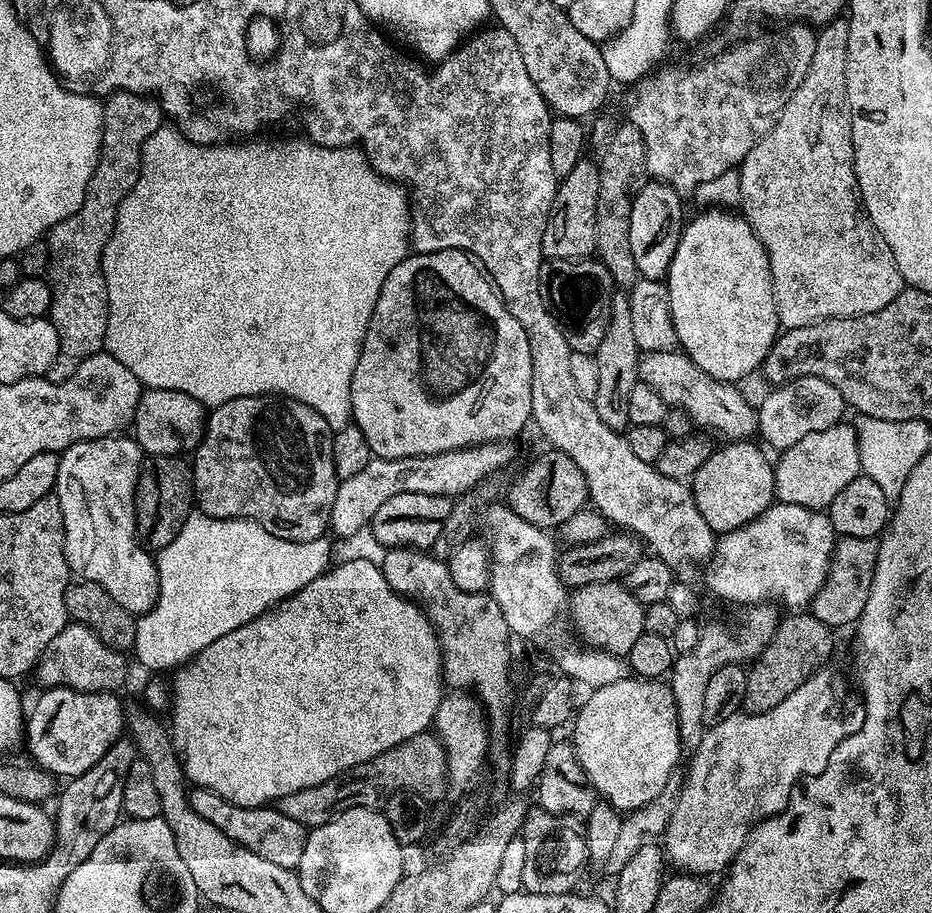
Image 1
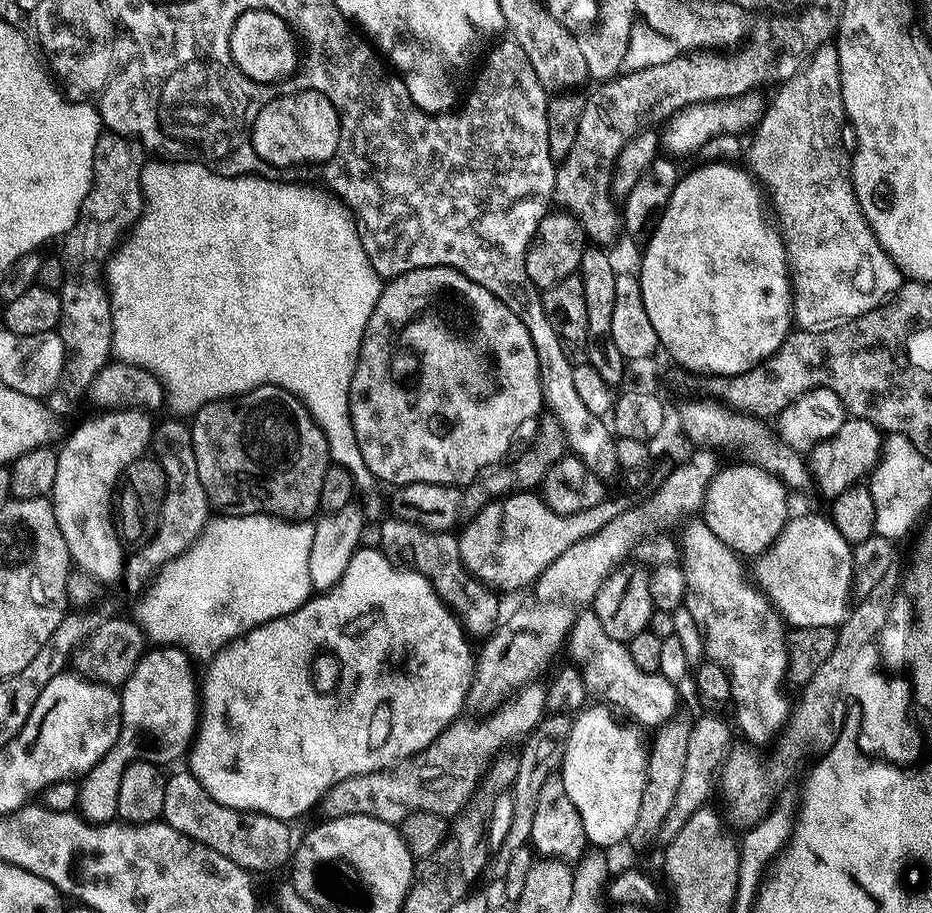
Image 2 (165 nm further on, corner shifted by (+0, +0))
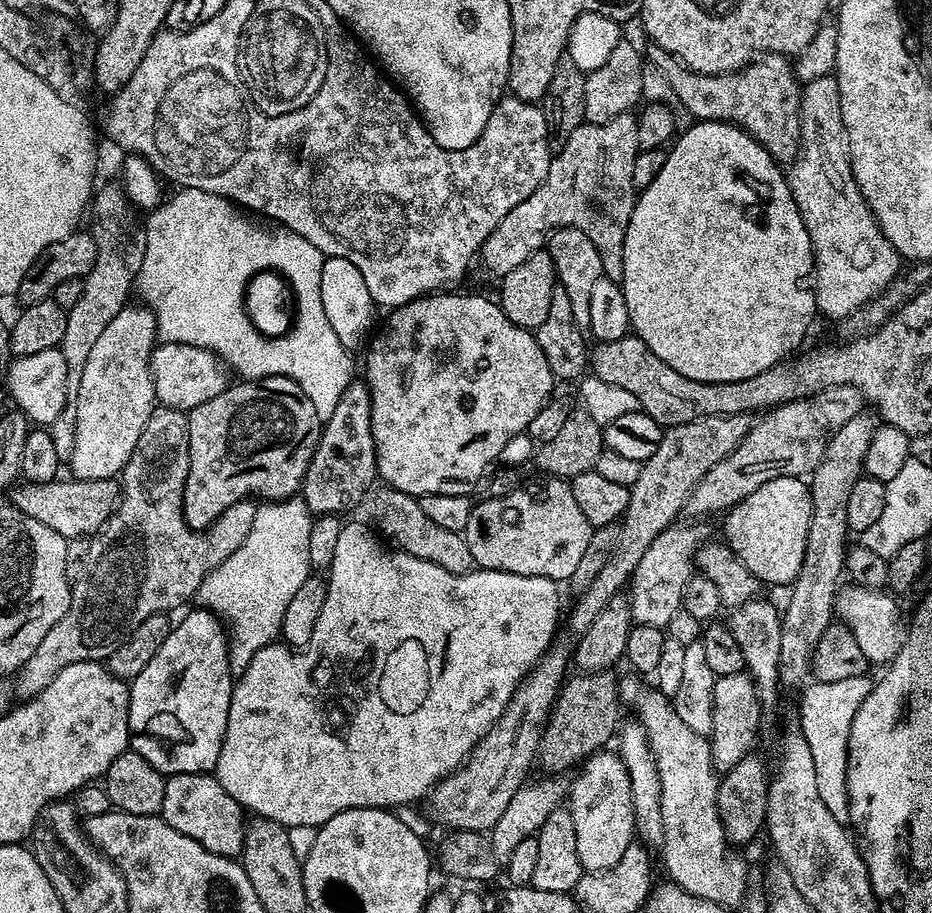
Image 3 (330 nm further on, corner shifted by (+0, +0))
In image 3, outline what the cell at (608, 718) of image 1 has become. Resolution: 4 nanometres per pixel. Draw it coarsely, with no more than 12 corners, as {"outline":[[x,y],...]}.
{"outline":[[593,752],[570,784],[585,873],[605,872],[636,836],[630,774]]}

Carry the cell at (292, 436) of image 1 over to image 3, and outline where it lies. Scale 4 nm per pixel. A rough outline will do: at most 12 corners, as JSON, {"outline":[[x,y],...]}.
{"outline":[[285,376],[187,413],[184,520],[303,489],[322,421]]}

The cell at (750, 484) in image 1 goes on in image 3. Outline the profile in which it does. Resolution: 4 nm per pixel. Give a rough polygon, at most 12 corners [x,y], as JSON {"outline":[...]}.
{"outline":[[774,478],[723,517],[723,539],[761,585],[802,570],[812,496]]}

